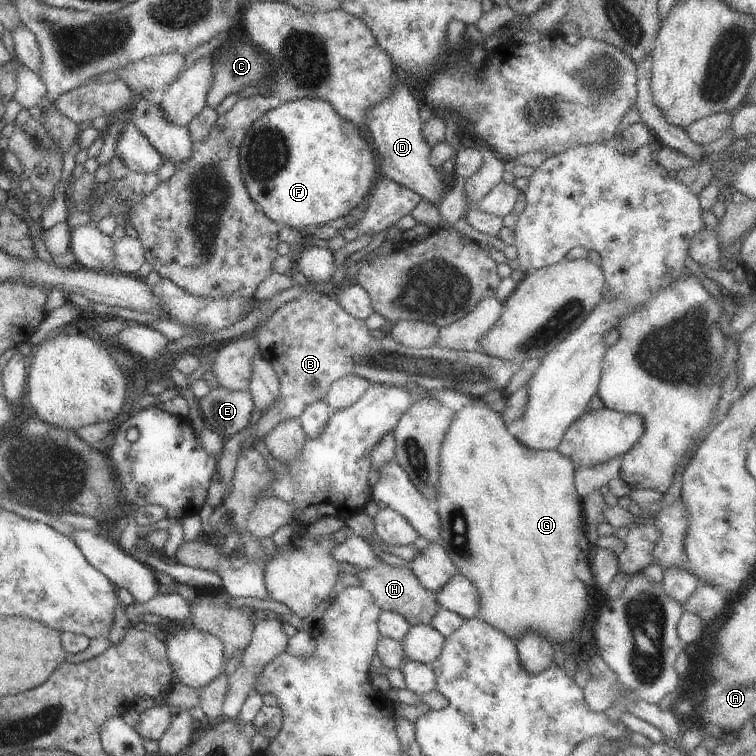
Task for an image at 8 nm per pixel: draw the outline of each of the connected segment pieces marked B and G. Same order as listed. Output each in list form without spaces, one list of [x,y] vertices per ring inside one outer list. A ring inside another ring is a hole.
[[[304,291],[298,298],[276,308],[272,312],[272,316],[256,327],[250,335],[256,338],[258,342],[258,355],[265,358],[268,363],[272,363],[274,370],[276,370],[278,380],[280,380],[280,396],[264,412],[256,415],[253,421],[240,430],[238,434],[226,438],[224,448],[217,457],[215,472],[215,478],[224,484],[226,497],[229,496],[232,488],[232,478],[240,450],[244,450],[246,447],[250,448],[256,440],[264,438],[272,428],[276,428],[276,424],[281,420],[299,417],[308,404],[323,400],[330,385],[341,376],[354,374],[354,376],[366,378],[370,383],[403,387],[408,382],[416,382],[426,392],[435,388],[450,388],[480,399],[481,396],[485,396],[492,390],[502,392],[512,376],[522,373],[520,364],[512,365],[507,360],[484,354],[482,351],[466,352],[466,350],[452,350],[452,348],[438,348],[438,346],[414,348],[398,344],[396,340],[392,340],[386,334],[373,333],[366,326],[365,320],[357,319],[352,314],[348,314],[332,296],[329,297],[317,291]]]
[[[485,403],[472,404],[472,406],[464,406],[460,410],[454,411],[452,422],[448,426],[448,432],[444,434],[442,446],[440,446],[440,456],[438,456],[438,464],[440,464],[440,478],[438,486],[436,486],[436,504],[437,513],[440,517],[440,544],[446,550],[446,554],[452,560],[452,564],[456,566],[458,573],[463,574],[474,586],[478,592],[478,600],[480,600],[480,610],[478,610],[478,618],[486,624],[490,624],[492,628],[498,628],[500,632],[504,632],[508,638],[516,640],[520,636],[524,636],[524,632],[538,632],[540,636],[548,638],[552,642],[552,646],[562,644],[562,640],[570,640],[577,629],[584,625],[584,613],[588,613],[588,591],[586,586],[576,578],[572,566],[574,562],[580,560],[584,554],[588,554],[586,548],[586,519],[584,516],[584,501],[579,496],[573,482],[573,474],[575,471],[572,460],[562,456],[556,450],[539,451],[530,450],[522,446],[516,437],[508,432],[504,420],[500,413],[488,408]]]

